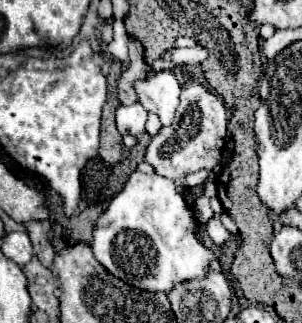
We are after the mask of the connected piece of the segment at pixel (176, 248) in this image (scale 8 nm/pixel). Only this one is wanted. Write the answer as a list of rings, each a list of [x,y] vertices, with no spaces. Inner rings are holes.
[[[136,170],[122,192],[112,198],[106,212],[98,218],[94,228],[92,252],[96,260],[116,278],[122,282],[148,292],[170,292],[176,284],[184,280],[200,280],[208,276],[208,270],[216,266],[216,254],[206,248],[196,236],[196,218],[192,208],[186,204],[182,194],[176,190],[176,184],[170,178],[158,174],[144,174]]]

